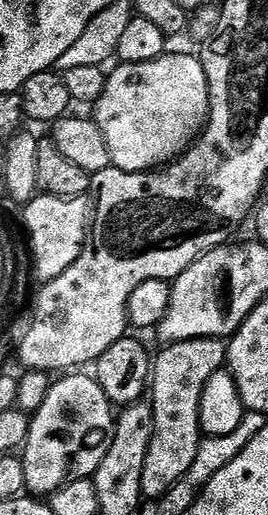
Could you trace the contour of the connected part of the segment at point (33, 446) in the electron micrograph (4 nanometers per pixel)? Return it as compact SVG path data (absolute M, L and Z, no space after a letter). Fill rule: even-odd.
M71 372L52 381L41 408L30 415L27 440L21 447L25 487L32 495L50 496L77 478L91 478L97 472L115 435L116 411L87 372Z

